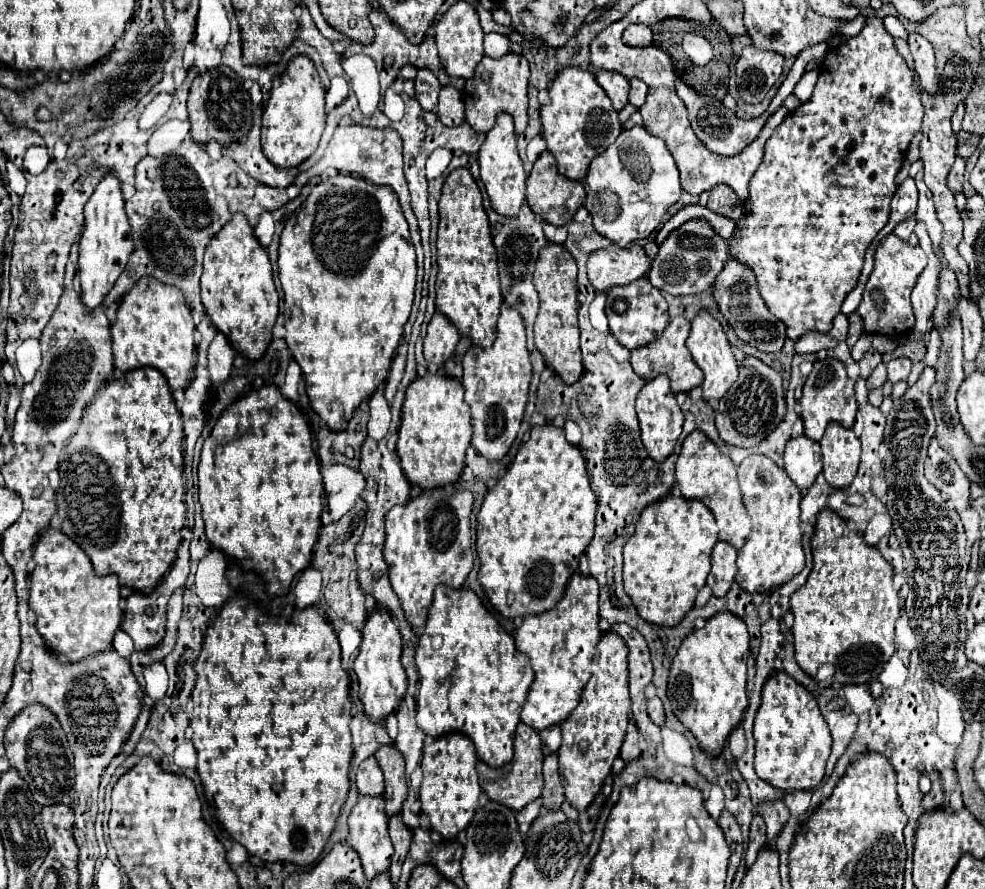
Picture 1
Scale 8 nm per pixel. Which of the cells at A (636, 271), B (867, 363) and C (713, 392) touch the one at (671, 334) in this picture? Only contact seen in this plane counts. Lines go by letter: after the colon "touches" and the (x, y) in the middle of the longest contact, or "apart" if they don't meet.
A: apart
B: apart
C: touches (691, 356)

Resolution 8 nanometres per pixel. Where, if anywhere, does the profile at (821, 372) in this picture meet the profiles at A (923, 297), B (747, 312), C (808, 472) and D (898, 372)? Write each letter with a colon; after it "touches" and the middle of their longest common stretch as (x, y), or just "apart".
A: apart
B: apart
C: touches (811, 438)
D: apart

